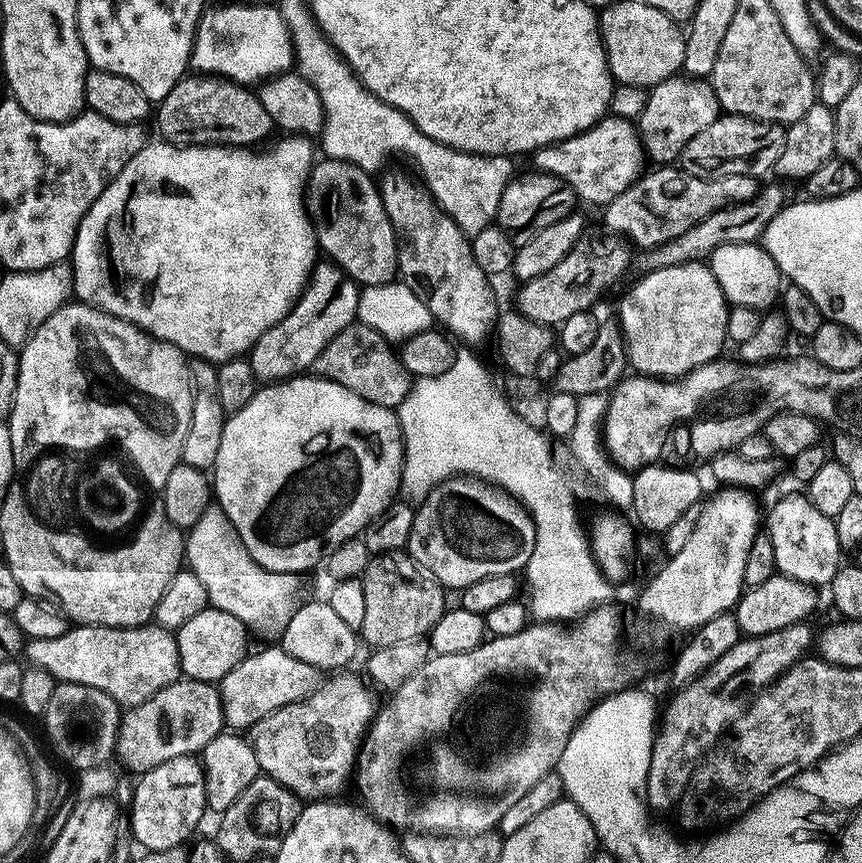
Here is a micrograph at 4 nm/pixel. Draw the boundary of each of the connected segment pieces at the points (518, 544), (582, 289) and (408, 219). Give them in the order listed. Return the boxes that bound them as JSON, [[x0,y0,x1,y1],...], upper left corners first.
[[406,476,535,590],[515,230,634,326],[378,172,498,346]]

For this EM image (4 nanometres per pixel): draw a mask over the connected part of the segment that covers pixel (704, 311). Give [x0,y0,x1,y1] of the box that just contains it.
[618,262,730,378]

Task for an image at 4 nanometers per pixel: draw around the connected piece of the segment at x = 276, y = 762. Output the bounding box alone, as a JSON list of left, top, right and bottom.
[246,674,378,802]

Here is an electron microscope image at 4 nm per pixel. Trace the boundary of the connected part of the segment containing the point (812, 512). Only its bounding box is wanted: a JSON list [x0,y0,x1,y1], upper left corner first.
[766,495,842,586]

